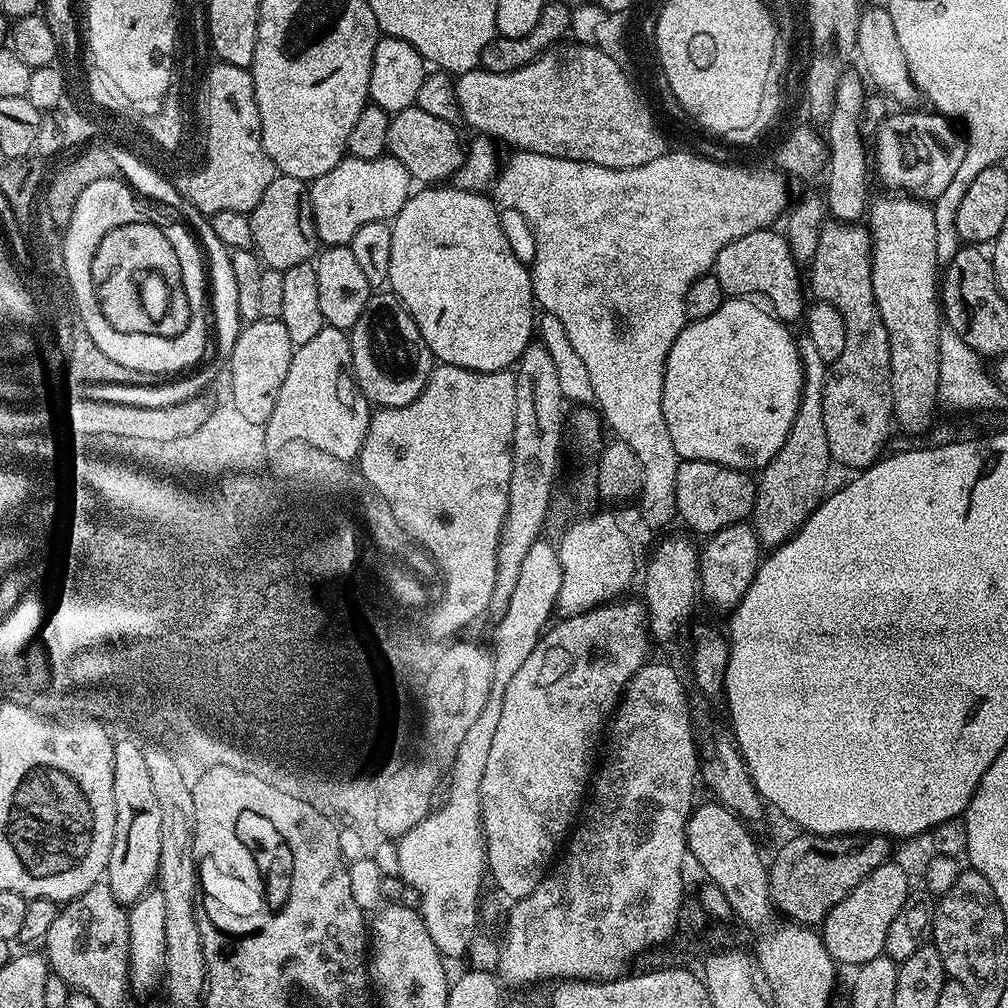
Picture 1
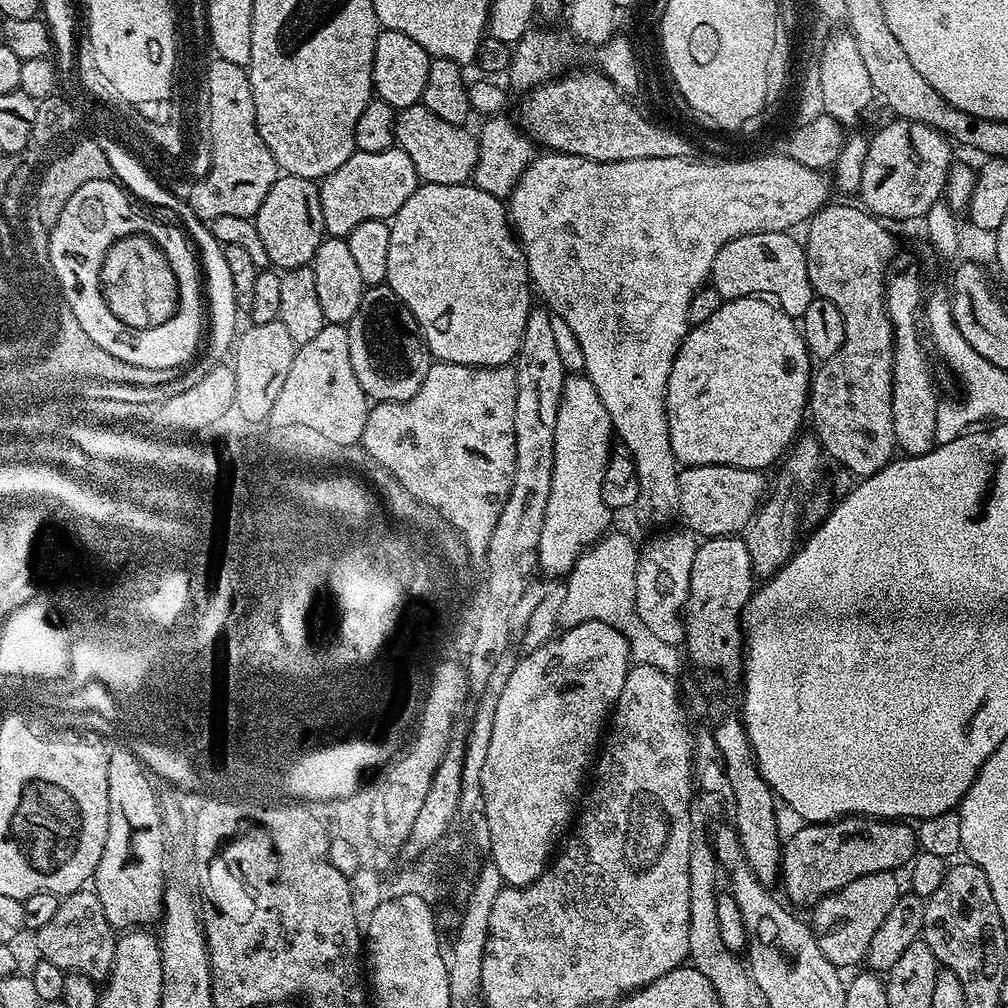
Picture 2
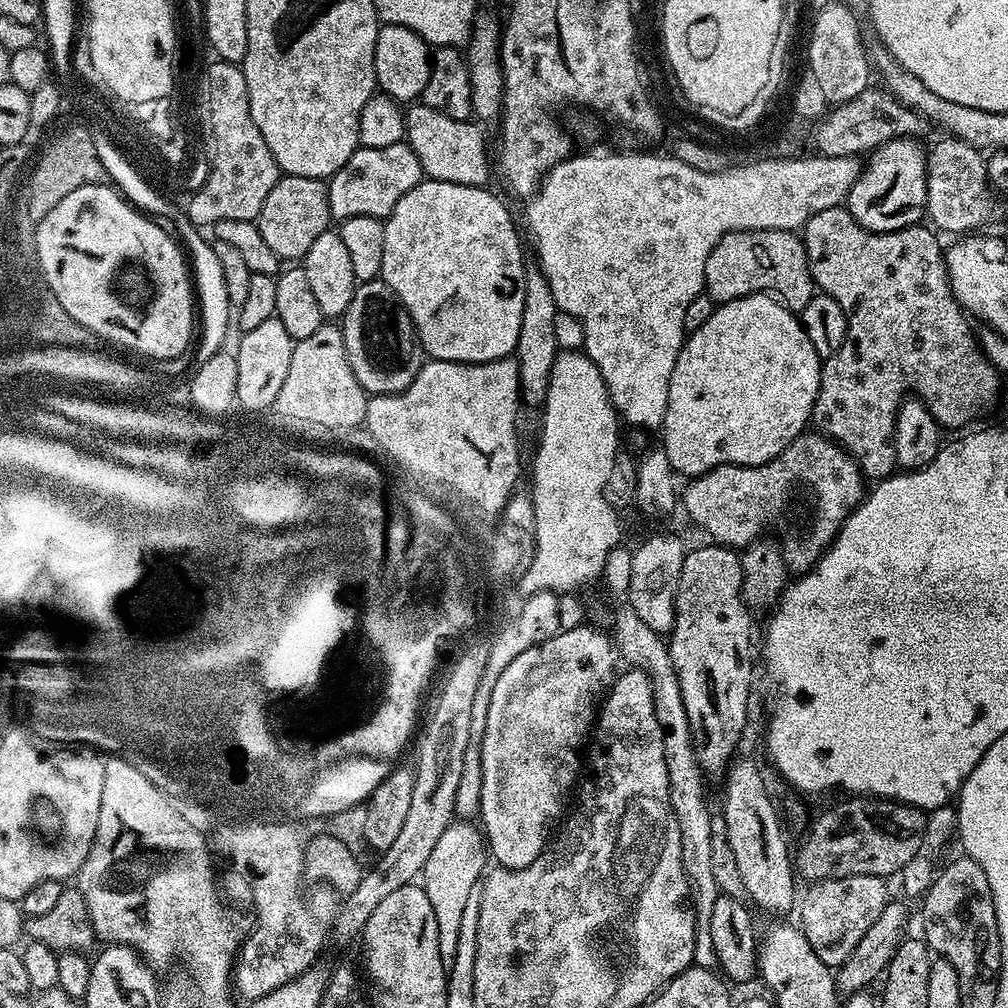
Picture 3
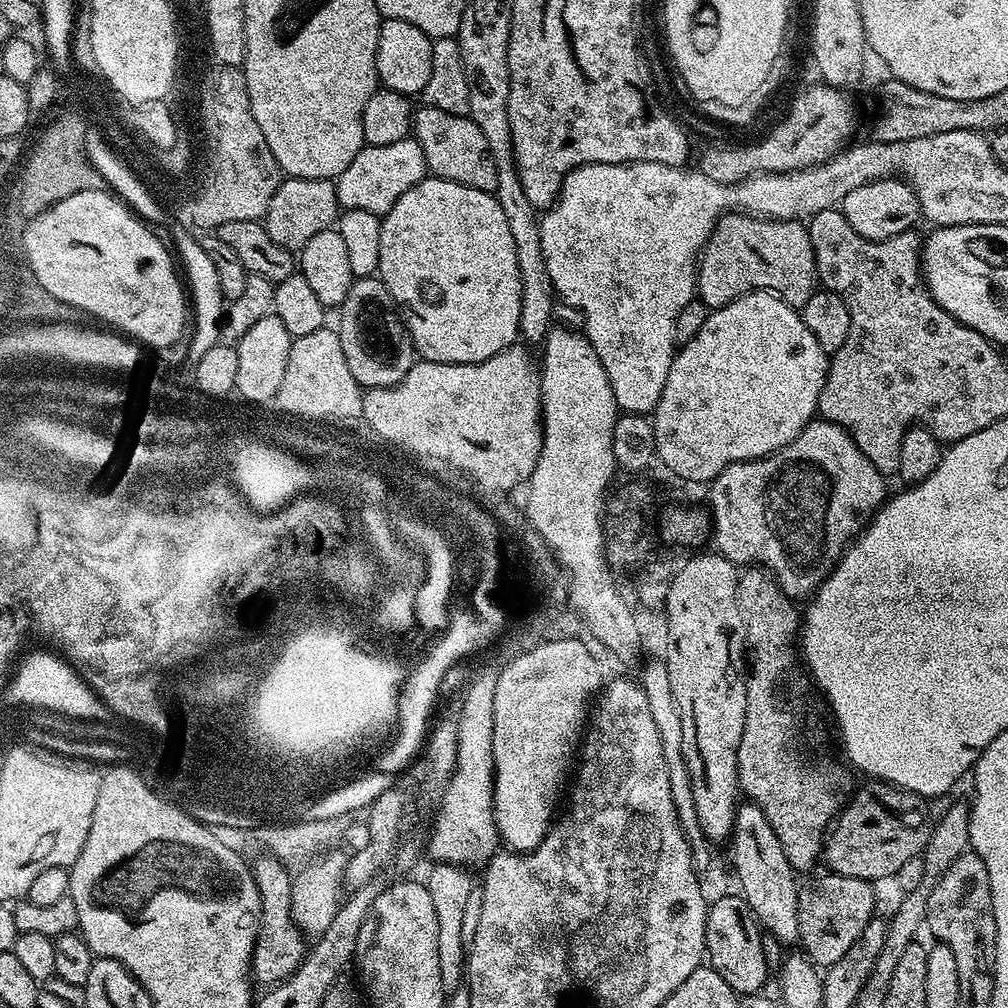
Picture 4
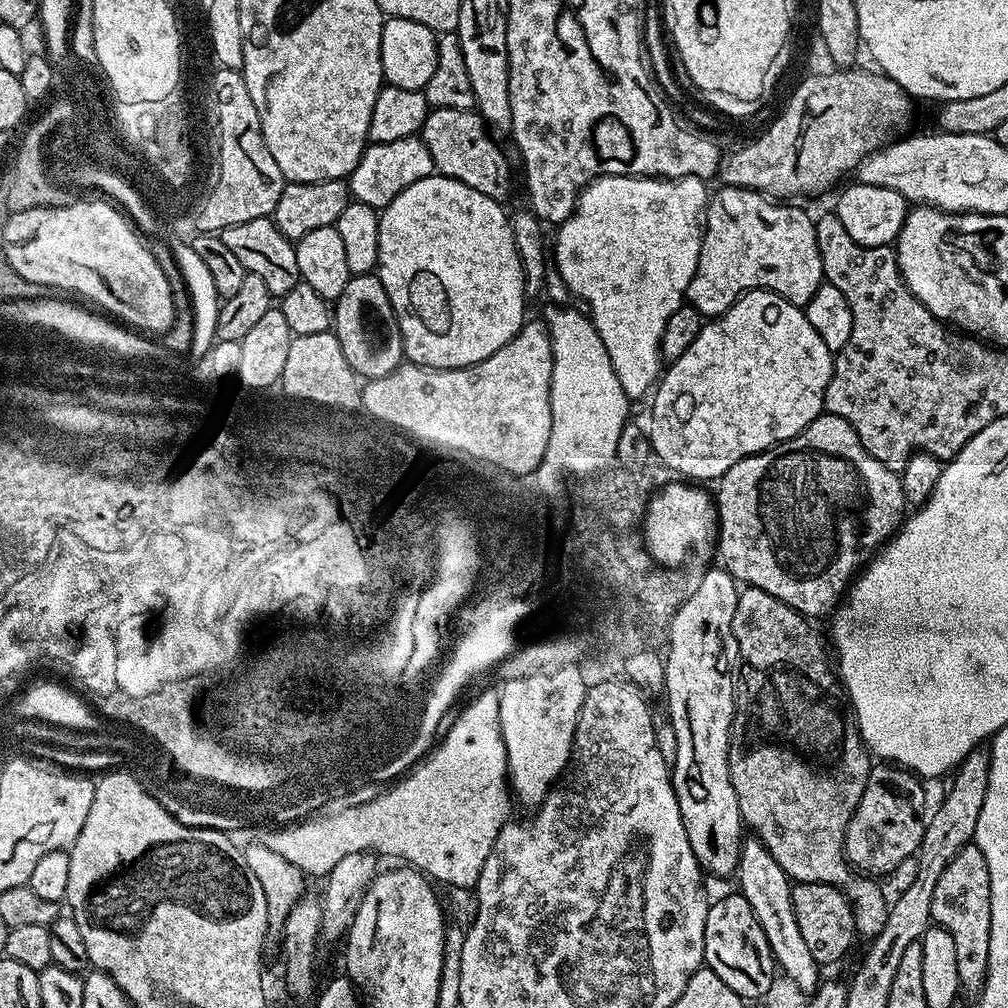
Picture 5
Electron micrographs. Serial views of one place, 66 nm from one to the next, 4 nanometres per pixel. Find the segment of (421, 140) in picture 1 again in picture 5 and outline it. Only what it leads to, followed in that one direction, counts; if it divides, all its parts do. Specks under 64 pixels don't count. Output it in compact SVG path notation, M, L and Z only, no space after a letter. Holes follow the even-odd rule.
M432 108L418 135L426 142L432 167L439 175L454 178L478 190L478 194L486 194L501 202L507 201L507 196L512 192L512 168L479 112Z

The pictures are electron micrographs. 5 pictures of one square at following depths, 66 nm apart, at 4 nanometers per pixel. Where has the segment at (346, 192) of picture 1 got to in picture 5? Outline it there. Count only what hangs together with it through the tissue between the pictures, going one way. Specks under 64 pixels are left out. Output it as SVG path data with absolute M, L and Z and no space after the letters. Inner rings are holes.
M419 135L398 138L394 142L369 143L358 166L354 166L352 175L347 177L348 190L352 200L383 210L402 194L402 190L406 190L406 186L414 186L414 182L433 175L433 172L430 150L426 150L426 142Z

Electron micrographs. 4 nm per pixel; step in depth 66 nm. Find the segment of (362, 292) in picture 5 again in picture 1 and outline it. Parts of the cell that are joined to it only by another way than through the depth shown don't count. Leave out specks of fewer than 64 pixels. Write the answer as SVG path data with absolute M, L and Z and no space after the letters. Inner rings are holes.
M391 290L373 291L372 297L366 302L366 310L362 310L358 322L350 329L350 339L352 371L355 372L358 386L369 402L381 408L397 408L414 402L414 398L422 394L434 367L434 357L430 346L426 346L414 318Z

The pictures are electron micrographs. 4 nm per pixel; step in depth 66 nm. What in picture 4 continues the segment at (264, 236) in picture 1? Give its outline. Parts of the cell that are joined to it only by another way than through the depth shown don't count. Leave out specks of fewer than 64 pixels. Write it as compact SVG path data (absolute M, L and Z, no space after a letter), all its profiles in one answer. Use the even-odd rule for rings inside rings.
M294 176L281 179L278 190L274 190L274 198L270 198L262 223L278 246L299 250L310 242L310 238L314 238L314 234L322 234L322 230L333 227L341 211L333 181Z

